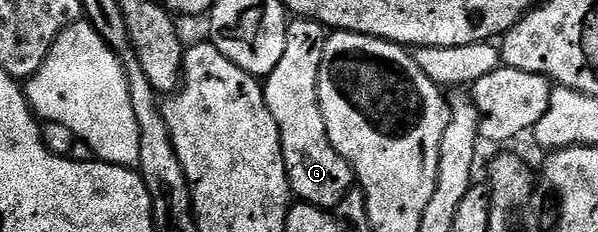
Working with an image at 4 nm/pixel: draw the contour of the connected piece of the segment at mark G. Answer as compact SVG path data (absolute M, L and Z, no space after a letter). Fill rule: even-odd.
M294 17L286 27L284 56L264 78L264 88L268 111L272 111L272 119L276 119L280 131L280 147L291 194L299 202L332 211L355 184L356 178L349 163L338 154L336 147L332 147L320 111L318 76L327 36L328 30L320 22L310 17Z

